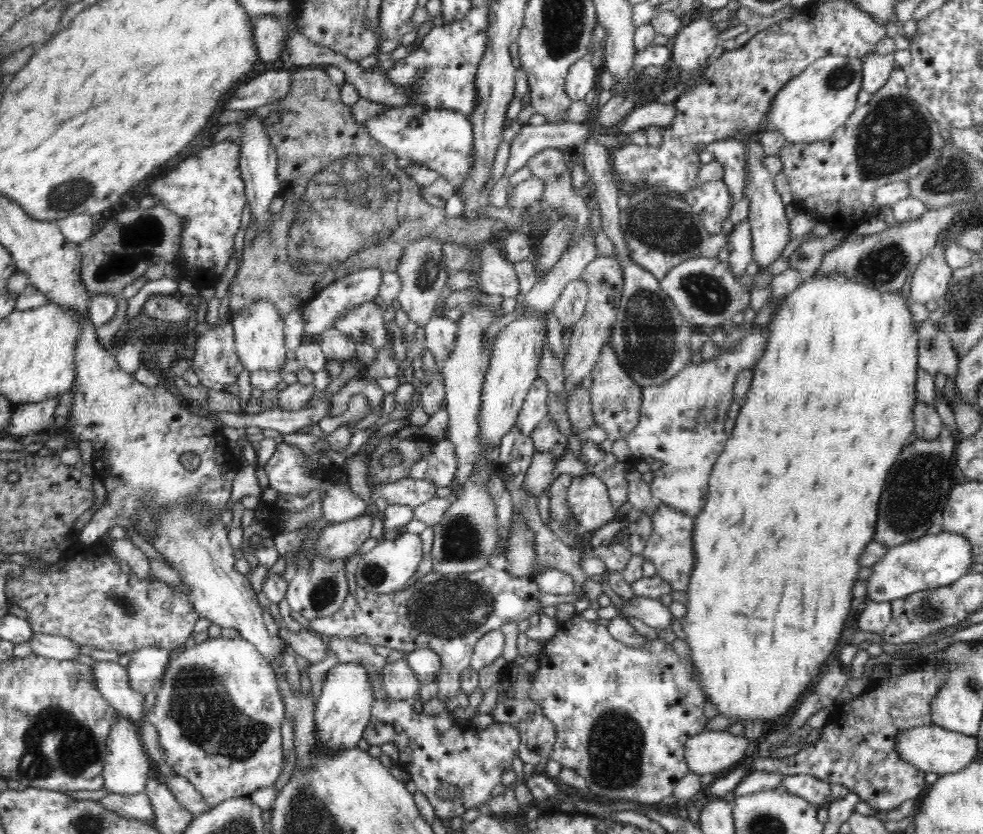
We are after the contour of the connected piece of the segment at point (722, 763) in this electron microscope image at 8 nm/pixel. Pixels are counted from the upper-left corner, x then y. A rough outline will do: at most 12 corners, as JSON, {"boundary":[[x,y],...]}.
{"boundary":[[725,730],[691,736],[689,770],[733,768],[750,741]]}

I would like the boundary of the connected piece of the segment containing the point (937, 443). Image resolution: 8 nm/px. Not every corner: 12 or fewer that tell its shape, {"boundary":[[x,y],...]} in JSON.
{"boundary":[[943,427],[904,446],[872,540],[928,535],[954,487],[957,441]]}

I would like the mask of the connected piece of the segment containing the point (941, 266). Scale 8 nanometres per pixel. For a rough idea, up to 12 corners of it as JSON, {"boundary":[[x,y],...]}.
{"boundary":[[944,243],[920,261],[910,282],[911,302],[942,302],[953,271]]}

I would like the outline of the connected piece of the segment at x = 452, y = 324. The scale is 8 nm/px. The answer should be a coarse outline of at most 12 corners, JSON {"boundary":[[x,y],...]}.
{"boundary":[[435,314],[425,324],[425,348],[442,366],[457,332],[456,321]]}

